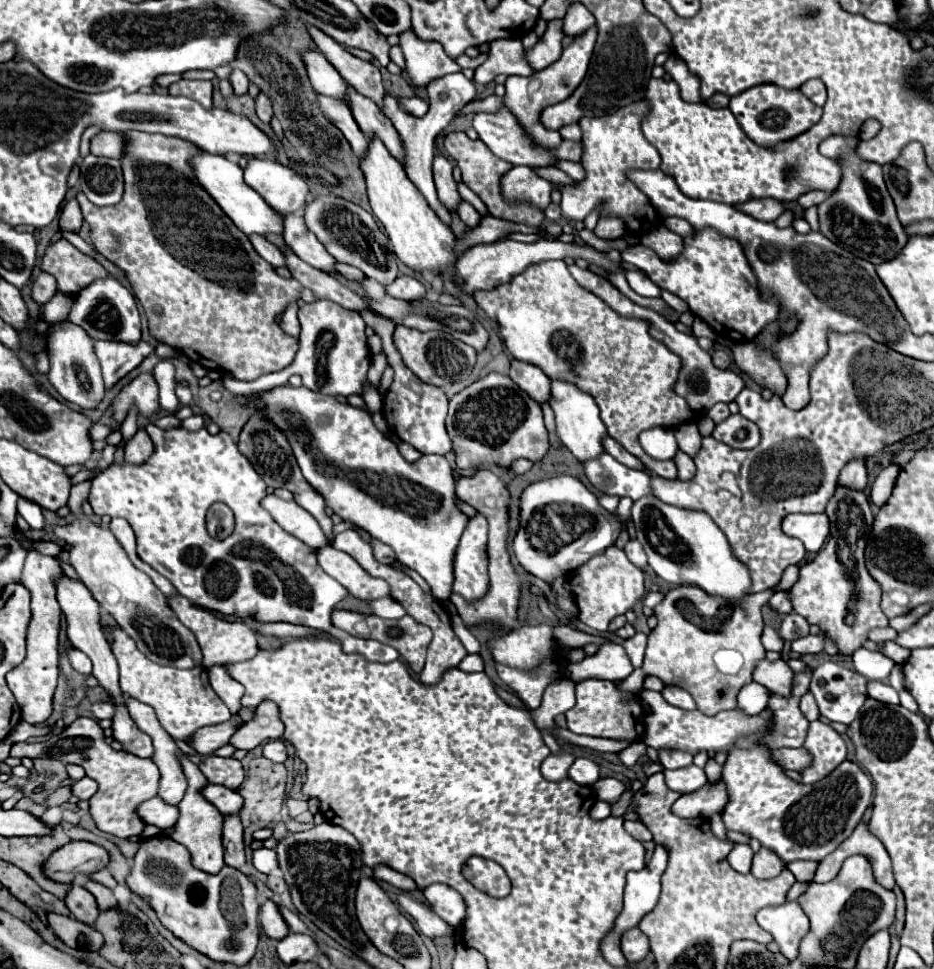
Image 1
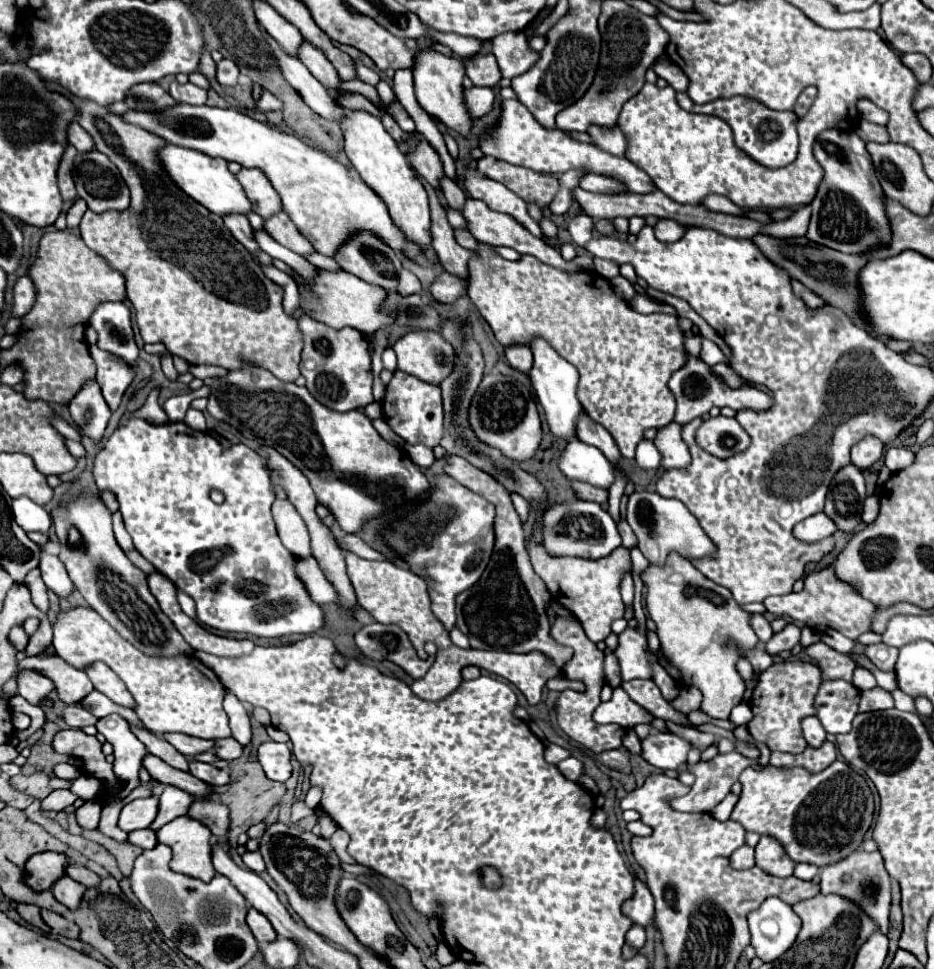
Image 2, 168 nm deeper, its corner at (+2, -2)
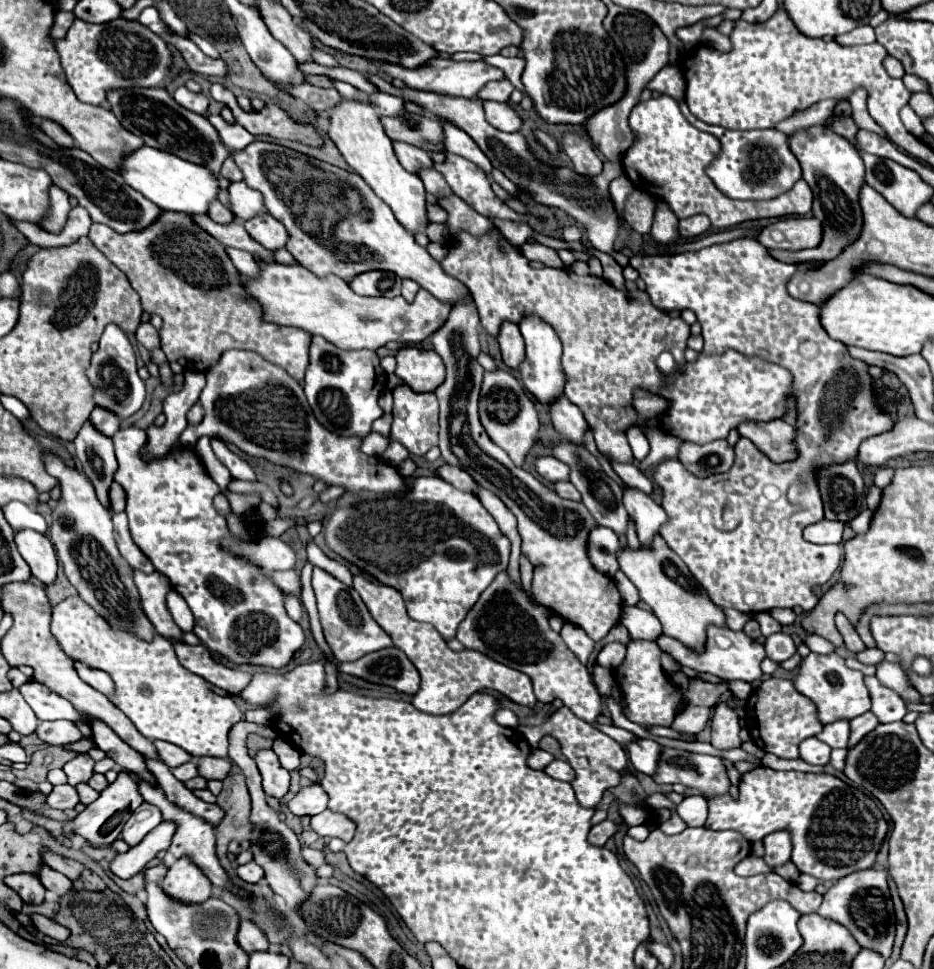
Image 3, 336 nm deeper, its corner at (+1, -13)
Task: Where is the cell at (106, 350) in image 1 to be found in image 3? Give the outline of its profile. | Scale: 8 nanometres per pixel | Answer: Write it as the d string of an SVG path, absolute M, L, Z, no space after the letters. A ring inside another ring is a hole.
M94 408L88 420L96 426L96 430L100 430L100 434L104 434L108 438L112 438L118 432L118 428L120 428L118 416L108 412L108 410L102 410L102 408Z

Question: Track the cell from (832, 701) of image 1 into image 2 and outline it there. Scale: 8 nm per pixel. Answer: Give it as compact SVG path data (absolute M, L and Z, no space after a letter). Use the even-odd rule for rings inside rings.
M843 679L821 681L815 695L815 711L827 733L851 731L851 721L859 711L859 695L861 691Z

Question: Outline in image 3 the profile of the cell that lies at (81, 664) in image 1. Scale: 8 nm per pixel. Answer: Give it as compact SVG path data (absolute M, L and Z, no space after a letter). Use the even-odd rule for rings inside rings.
M68 596L54 606L52 634L56 634L72 660L80 660L112 676L116 692L110 696L110 702L132 720L142 736L172 742L196 758L228 756L228 734L242 720L242 712L230 694L186 670L178 662L170 640L154 634L152 642L144 642L126 630L112 630L106 618L96 614L80 596Z

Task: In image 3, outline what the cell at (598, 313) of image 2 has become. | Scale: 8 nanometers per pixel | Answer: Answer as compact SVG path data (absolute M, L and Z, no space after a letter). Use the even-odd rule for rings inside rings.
M490 230L488 234L476 238L468 232L454 234L448 242L448 254L442 260L442 268L464 282L470 288L470 294L474 298L476 310L480 314L480 324L486 328L488 334L498 336L500 324L504 320L520 322L524 314L538 314L542 320L546 320L562 340L564 352L562 352L562 370L568 376L568 382L564 386L564 394L570 398L572 404L576 404L588 426L594 432L598 450L604 456L612 456L618 462L632 462L632 450L626 440L626 430L630 426L644 428L642 420L638 418L636 410L632 408L632 394L634 388L646 388L652 394L656 394L664 380L656 368L656 358L662 350L672 352L674 360L684 364L684 350L686 340L690 336L690 326L682 318L670 318L666 312L652 306L650 298L642 290L618 290L608 280L596 278L596 276L578 276L574 272L568 272L566 268L542 268L536 270L530 266L526 256L512 246L498 230Z

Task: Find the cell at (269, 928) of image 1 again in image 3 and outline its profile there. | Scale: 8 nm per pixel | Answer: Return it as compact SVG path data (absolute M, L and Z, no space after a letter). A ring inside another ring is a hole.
M242 920L238 934L236 934L236 942L244 952L256 952L256 950L268 950L268 940L264 936L264 932L250 920Z

